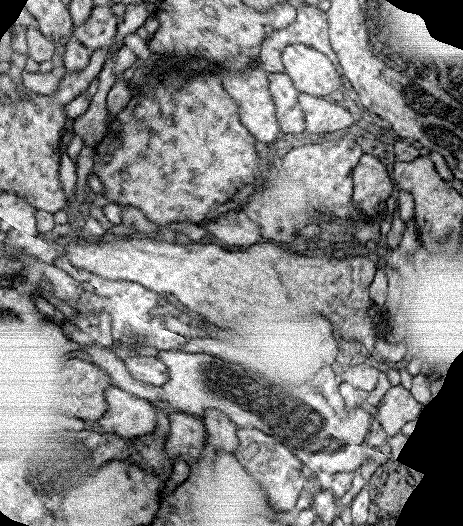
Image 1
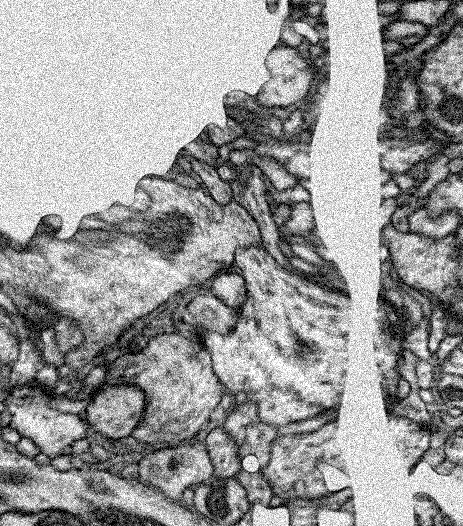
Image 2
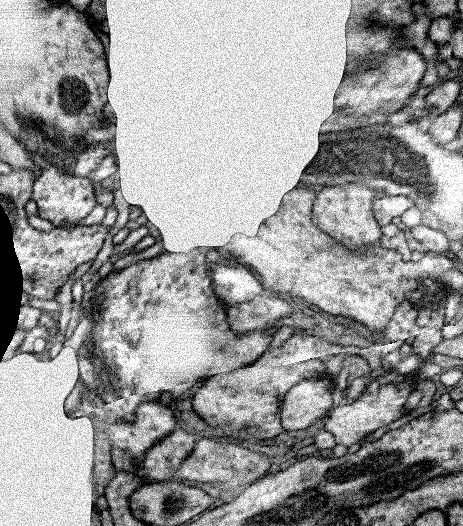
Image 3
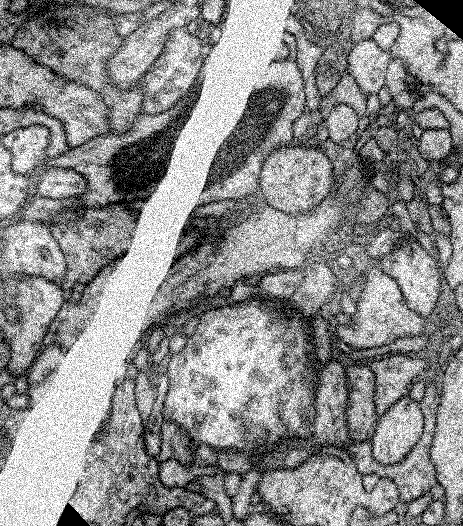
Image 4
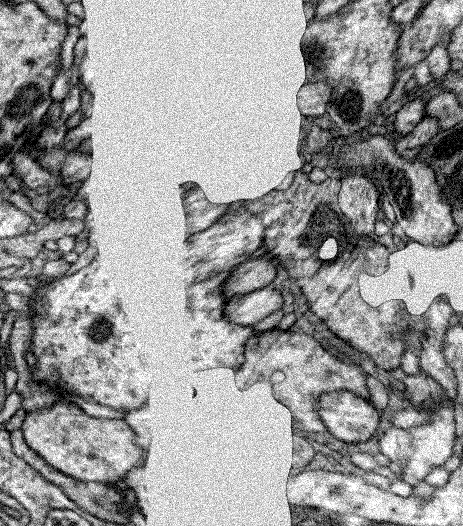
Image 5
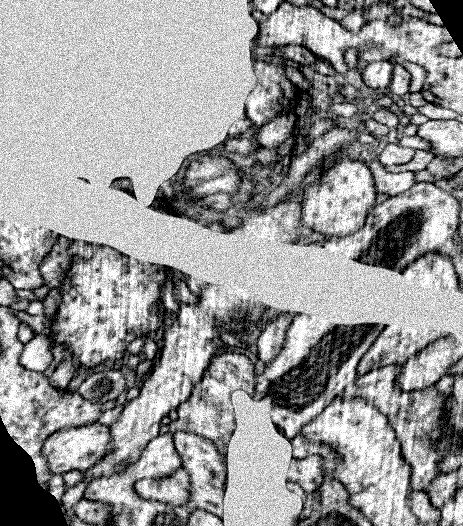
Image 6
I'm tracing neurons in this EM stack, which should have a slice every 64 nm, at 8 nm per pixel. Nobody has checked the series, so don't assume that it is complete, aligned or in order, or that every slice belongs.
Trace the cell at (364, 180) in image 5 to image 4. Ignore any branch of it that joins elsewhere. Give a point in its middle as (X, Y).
(296, 182)

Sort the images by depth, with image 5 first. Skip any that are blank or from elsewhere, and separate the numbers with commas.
5, 2, 3, 1, 4, 6

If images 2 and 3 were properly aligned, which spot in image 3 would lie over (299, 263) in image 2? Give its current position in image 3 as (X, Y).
(145, 242)

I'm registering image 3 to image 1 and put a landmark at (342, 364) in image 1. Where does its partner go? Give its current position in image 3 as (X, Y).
(394, 234)

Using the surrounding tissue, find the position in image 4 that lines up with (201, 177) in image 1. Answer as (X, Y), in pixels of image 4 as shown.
(263, 337)

